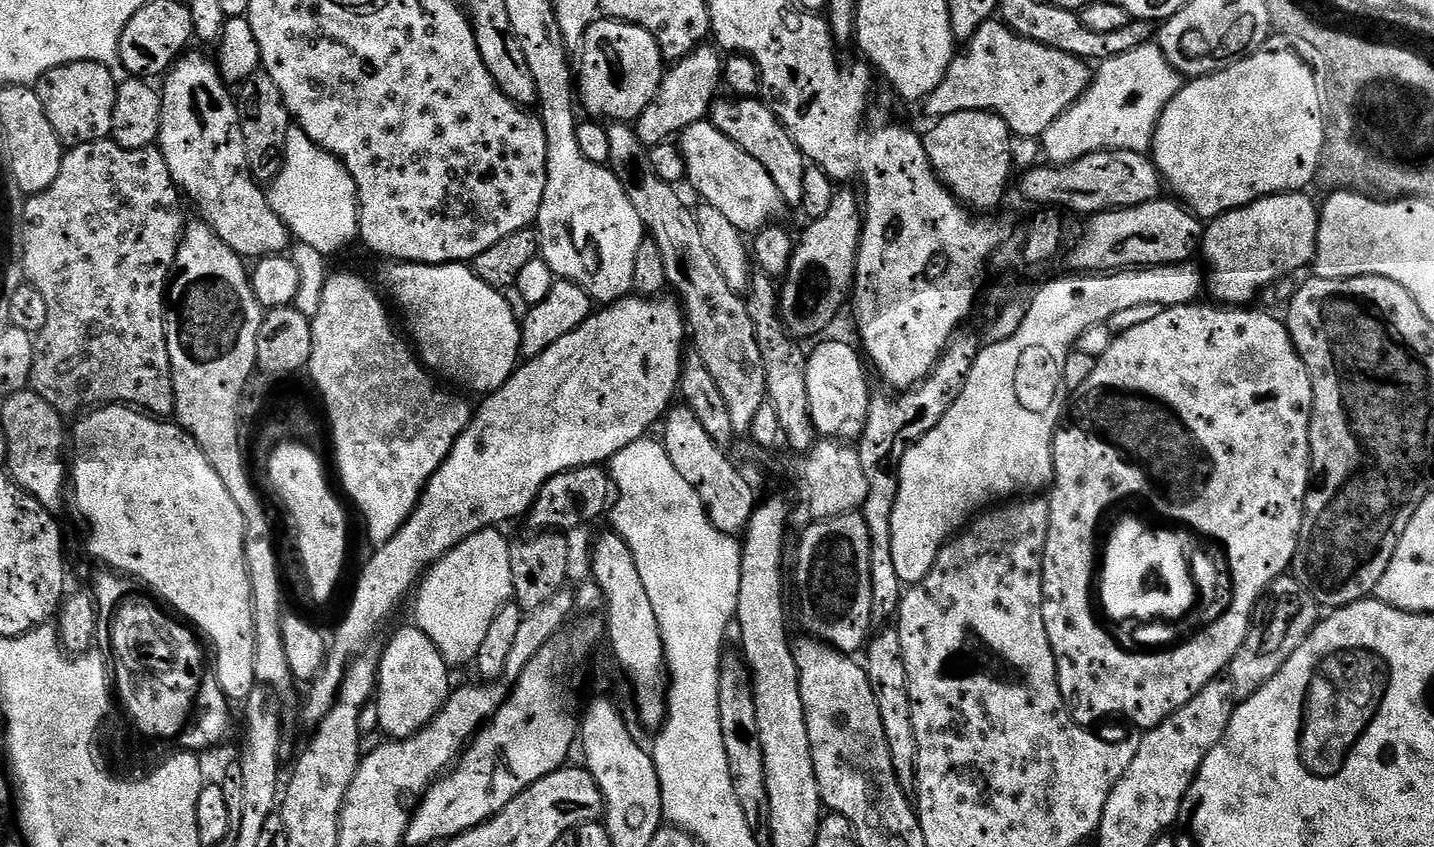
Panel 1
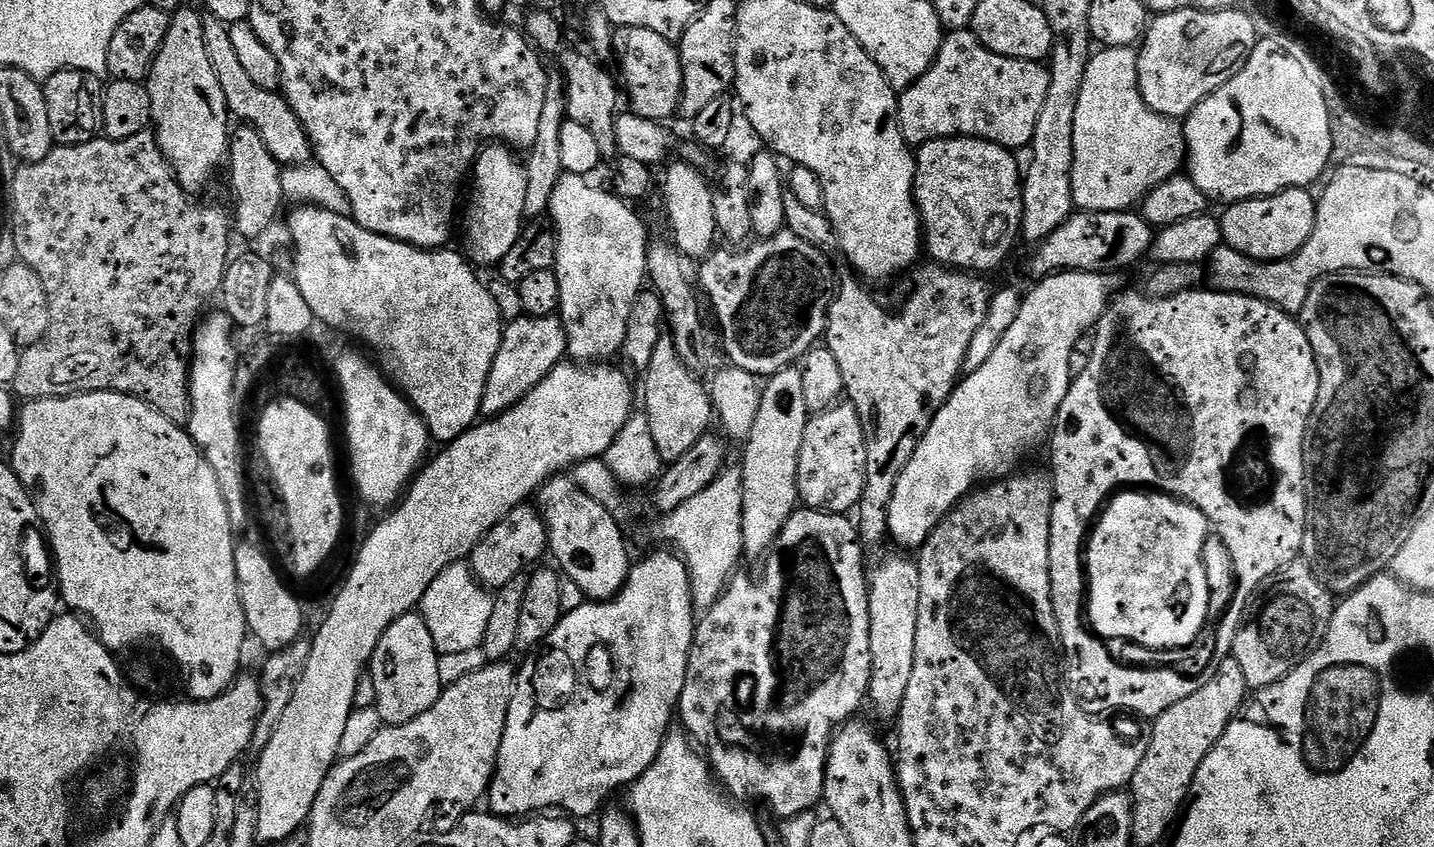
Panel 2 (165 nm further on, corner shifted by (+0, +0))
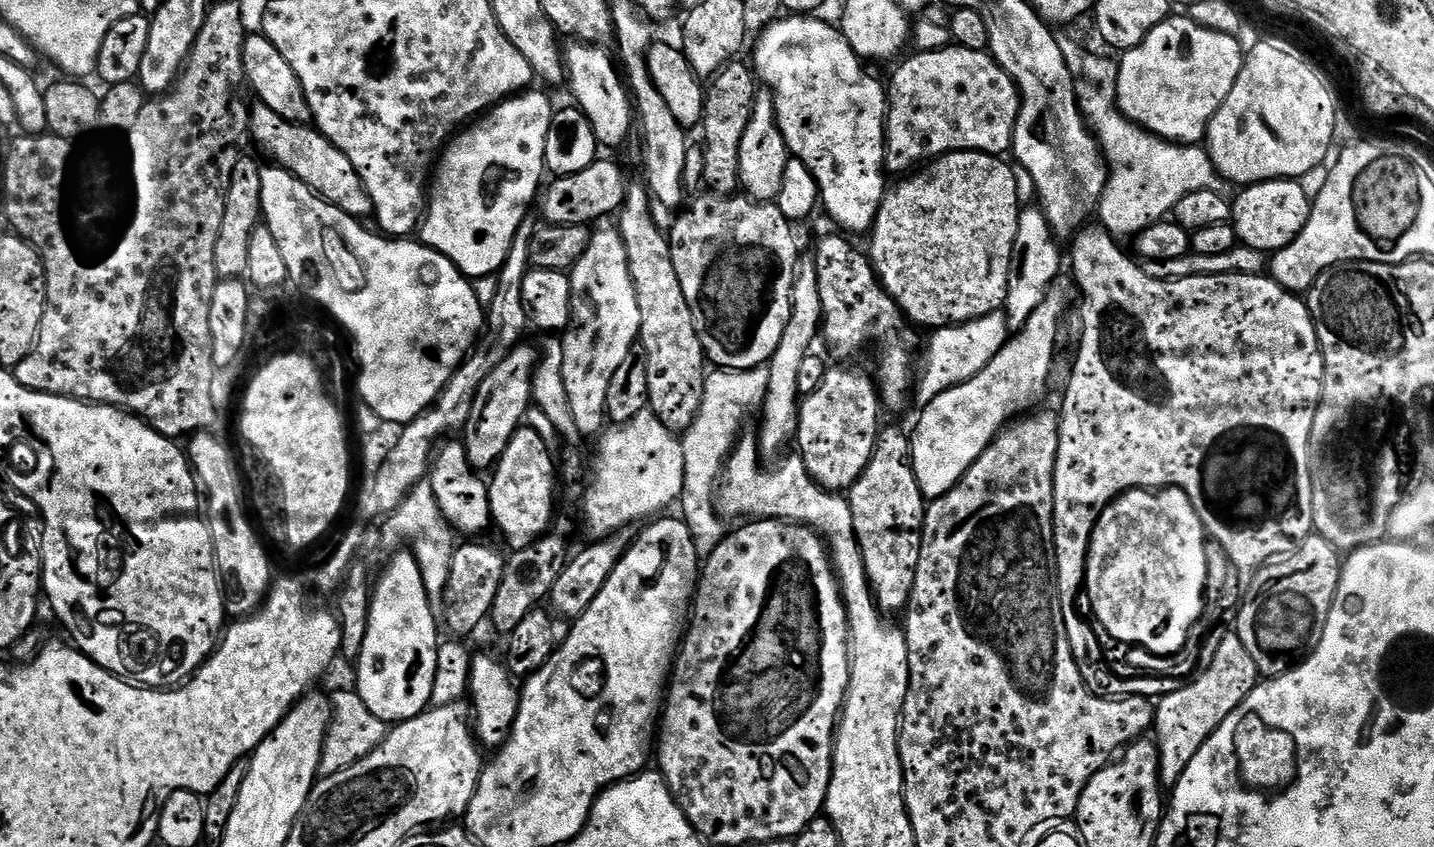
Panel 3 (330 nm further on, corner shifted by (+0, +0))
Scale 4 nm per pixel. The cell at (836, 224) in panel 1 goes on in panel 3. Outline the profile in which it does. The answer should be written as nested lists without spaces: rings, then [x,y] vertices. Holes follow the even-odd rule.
[[[700,194],[693,200],[673,222],[670,243],[674,274],[678,274],[682,294],[690,302],[694,330],[698,330],[704,355],[720,370],[742,372],[767,365],[778,350],[778,342],[782,342],[786,322],[790,322],[794,278],[802,255],[792,233],[793,221],[786,219],[776,203],[753,200],[744,194]]]

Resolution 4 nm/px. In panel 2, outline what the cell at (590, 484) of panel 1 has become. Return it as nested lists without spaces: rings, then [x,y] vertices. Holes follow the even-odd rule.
[[[522,503],[514,510],[510,510],[510,514],[506,514],[506,518],[502,518],[502,522],[498,522],[498,526],[494,526],[494,530],[486,533],[478,546],[474,546],[470,557],[472,575],[485,589],[498,590],[506,586],[510,578],[525,575],[529,569],[543,561],[540,560],[543,556],[546,556],[548,531],[544,525],[544,517],[535,507],[528,507],[532,506]]]

